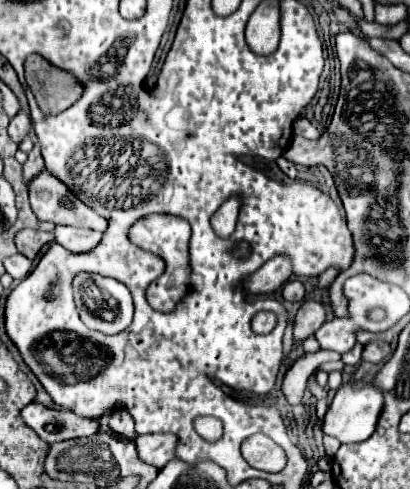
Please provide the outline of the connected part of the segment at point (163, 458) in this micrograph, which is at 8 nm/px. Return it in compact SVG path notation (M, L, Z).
M160 433L160 435L138 435L136 439L138 455L142 461L162 469L168 461L174 459L174 451L170 449L170 433Z

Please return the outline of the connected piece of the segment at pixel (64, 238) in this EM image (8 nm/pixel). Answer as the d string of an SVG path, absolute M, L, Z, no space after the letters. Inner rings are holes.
M60 225L54 229L54 235L56 235L56 241L72 253L88 253L102 239L100 231L78 229L78 227L60 227Z

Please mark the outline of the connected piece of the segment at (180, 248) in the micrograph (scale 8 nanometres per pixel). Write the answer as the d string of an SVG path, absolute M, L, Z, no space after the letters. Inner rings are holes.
M148 215L144 219L140 219L138 223L132 225L130 229L130 239L140 245L146 251L152 251L156 255L160 255L166 261L166 271L164 275L160 275L154 283L150 283L150 287L146 289L146 297L148 303L156 309L156 311L172 311L176 307L176 303L188 293L188 244L191 236L191 227L184 219L180 217L172 217L172 215Z

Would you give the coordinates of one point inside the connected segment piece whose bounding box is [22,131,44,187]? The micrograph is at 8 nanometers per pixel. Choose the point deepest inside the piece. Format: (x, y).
(35, 164)

